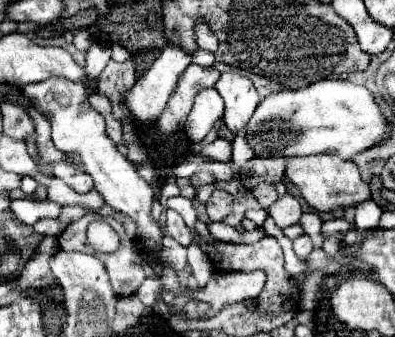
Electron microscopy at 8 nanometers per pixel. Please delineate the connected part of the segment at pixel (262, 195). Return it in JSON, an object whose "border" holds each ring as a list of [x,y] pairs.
{"border":[[[260,183],[256,187],[256,199],[262,203],[262,207],[270,207],[272,203],[278,201],[278,193],[276,193],[276,185],[274,183]]]}

